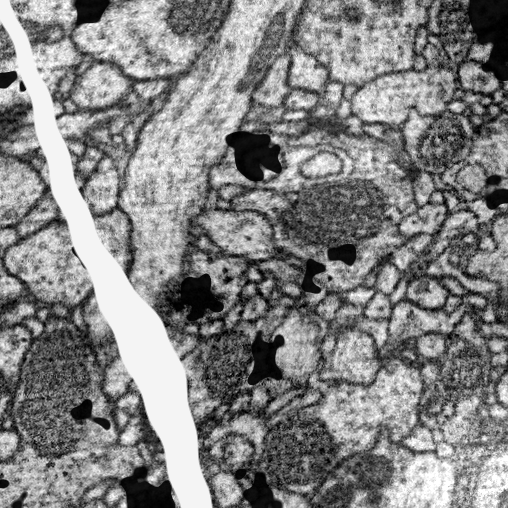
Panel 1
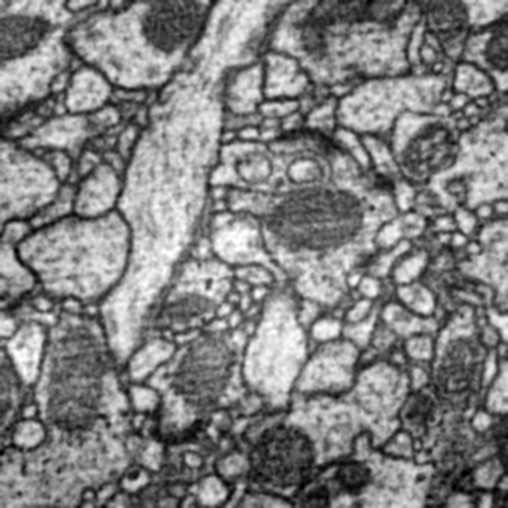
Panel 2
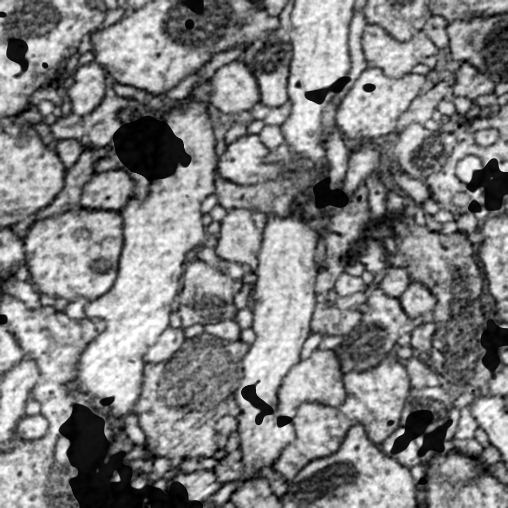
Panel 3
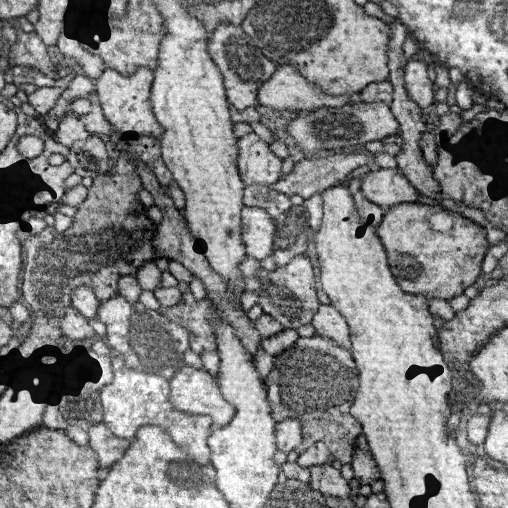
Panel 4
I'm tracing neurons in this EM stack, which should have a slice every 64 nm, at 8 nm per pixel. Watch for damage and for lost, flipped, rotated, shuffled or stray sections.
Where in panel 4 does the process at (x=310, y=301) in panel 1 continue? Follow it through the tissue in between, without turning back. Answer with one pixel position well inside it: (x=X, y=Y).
(x=257, y=228)

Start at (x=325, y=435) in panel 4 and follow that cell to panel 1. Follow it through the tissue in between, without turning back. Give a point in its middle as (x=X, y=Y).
(x=221, y=368)

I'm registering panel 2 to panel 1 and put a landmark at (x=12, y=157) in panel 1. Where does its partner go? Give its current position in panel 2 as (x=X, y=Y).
(x=23, y=153)

